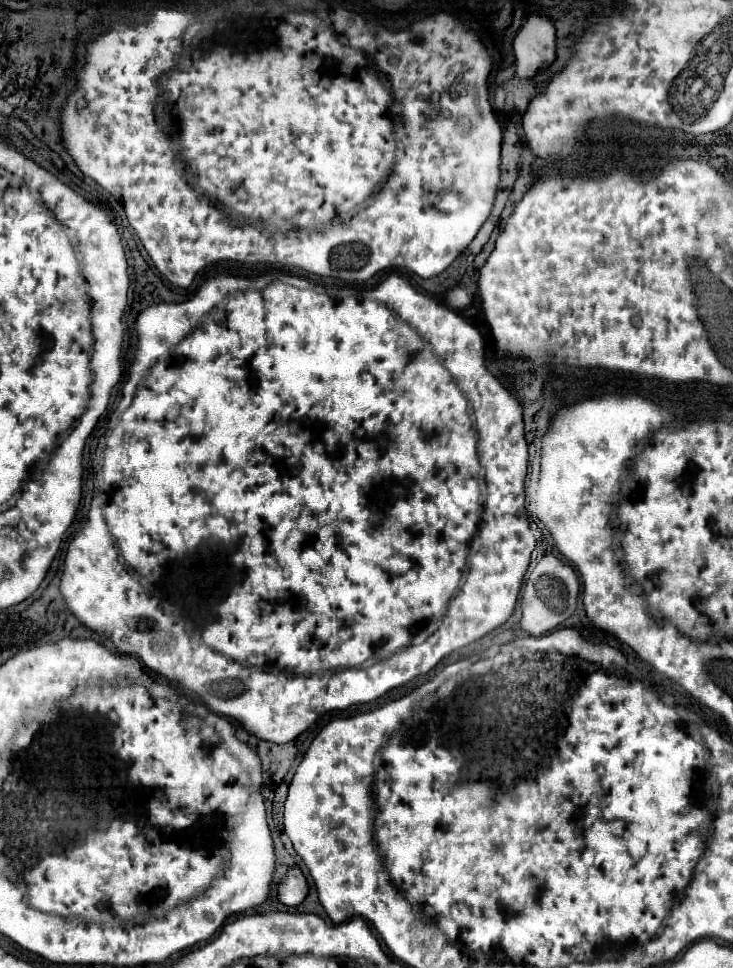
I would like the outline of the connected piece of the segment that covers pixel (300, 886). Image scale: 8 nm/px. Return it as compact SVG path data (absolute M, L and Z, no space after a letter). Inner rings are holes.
M298 867L288 869L286 877L276 887L278 887L278 899L286 907L298 907L304 901L304 897L308 895L306 877L302 875L302 871Z

